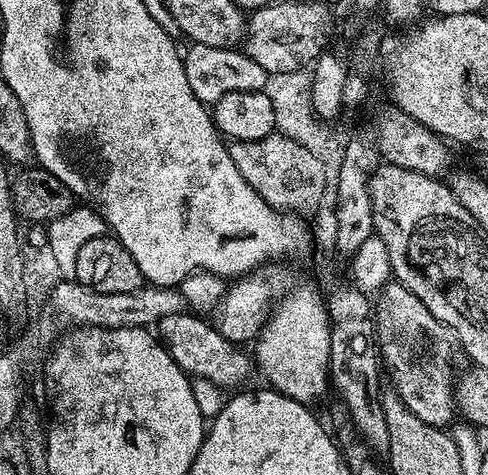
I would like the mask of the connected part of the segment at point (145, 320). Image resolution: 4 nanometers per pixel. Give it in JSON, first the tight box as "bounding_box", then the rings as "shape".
{"bounding_box":[51,279,188,329],"shape":[[[74,279],[56,280],[55,290],[51,293],[51,305],[59,312],[63,321],[68,321],[71,327],[101,327],[102,329],[116,329],[117,327],[154,326],[165,315],[177,315],[188,308],[188,303],[178,288],[160,289],[158,287],[144,287],[128,293],[106,293],[90,289]]]}

